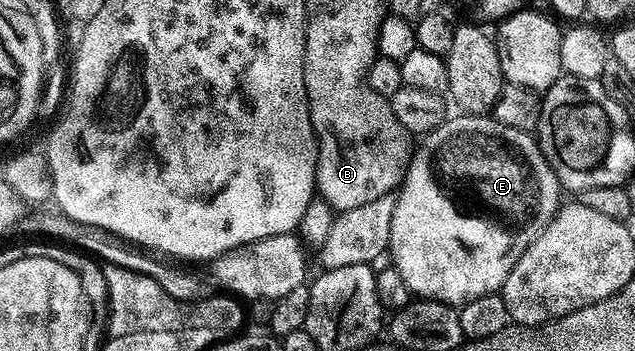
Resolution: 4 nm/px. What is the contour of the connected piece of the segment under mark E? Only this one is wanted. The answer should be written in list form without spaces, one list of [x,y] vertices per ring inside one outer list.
[[[462,113],[457,117],[461,118],[446,117],[444,124],[424,135],[420,139],[421,146],[419,142],[414,149],[409,159],[409,170],[396,191],[397,203],[395,204],[395,216],[391,216],[391,240],[387,253],[391,259],[391,265],[399,272],[399,276],[403,276],[410,295],[439,300],[448,306],[460,308],[471,300],[479,300],[479,296],[496,294],[500,291],[511,268],[515,268],[519,256],[523,256],[525,249],[538,238],[542,228],[551,221],[562,205],[563,187],[533,134],[519,132],[519,128],[507,128],[507,124],[499,124],[499,120],[483,114]]]

